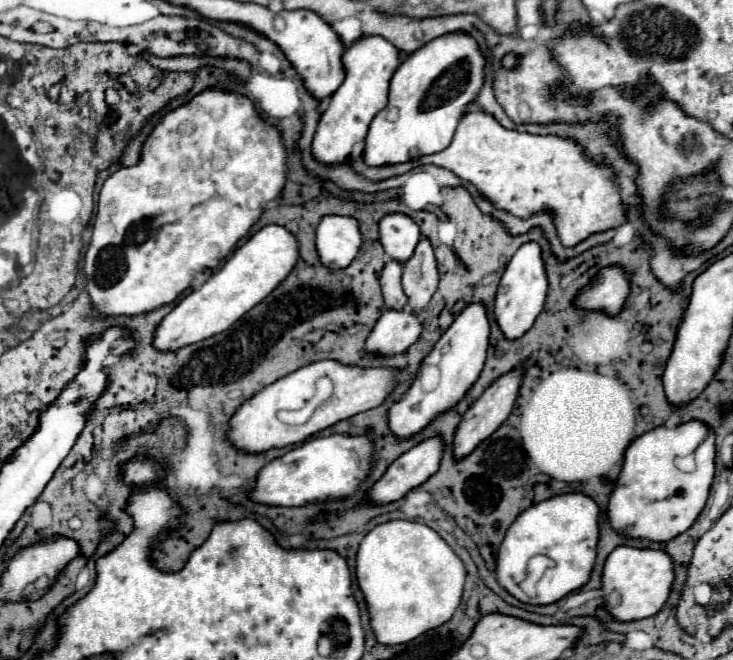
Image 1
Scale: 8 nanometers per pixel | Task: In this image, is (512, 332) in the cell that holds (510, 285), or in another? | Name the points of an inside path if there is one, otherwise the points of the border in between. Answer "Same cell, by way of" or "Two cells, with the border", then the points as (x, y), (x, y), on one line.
Same cell, by way of (511, 314)

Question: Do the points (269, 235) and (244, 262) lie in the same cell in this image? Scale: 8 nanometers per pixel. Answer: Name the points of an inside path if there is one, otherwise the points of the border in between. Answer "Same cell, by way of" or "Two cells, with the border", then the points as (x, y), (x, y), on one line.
Same cell, by way of (257, 251)

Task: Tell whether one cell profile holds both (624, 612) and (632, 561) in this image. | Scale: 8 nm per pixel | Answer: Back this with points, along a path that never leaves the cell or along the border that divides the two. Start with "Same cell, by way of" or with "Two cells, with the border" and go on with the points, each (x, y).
Same cell, by way of (624, 584)

